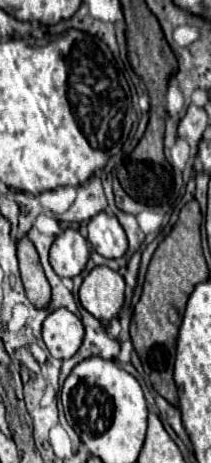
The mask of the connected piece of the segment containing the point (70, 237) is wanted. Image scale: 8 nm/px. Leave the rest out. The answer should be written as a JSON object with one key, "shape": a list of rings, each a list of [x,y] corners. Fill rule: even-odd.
{"shape":[[[67,228],[51,246],[51,266],[61,278],[75,278],[83,272],[89,260],[89,244],[79,230]]]}

